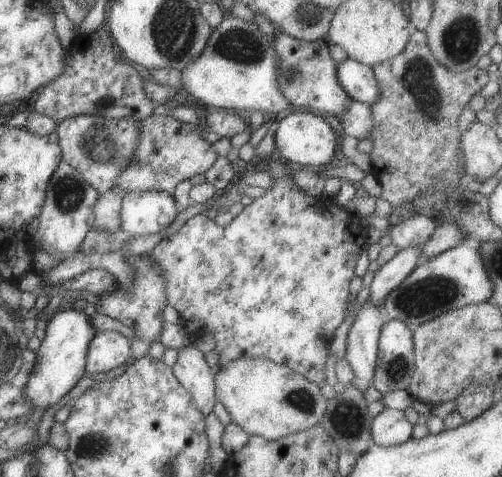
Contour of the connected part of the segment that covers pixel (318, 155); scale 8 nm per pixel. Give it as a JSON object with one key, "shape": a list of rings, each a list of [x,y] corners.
{"shape":[[[291,110],[277,118],[274,132],[275,148],[287,163],[307,169],[321,170],[324,164],[332,159],[339,159],[338,144],[340,135],[334,124],[328,119],[323,120],[311,112]]]}

